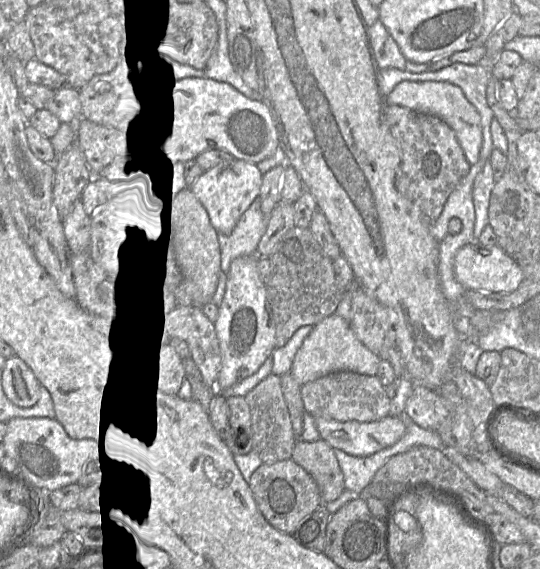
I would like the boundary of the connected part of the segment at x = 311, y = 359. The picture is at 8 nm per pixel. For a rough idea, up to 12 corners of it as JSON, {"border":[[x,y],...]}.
{"border":[[333,313],[314,325],[290,370],[302,387],[380,362]]}

